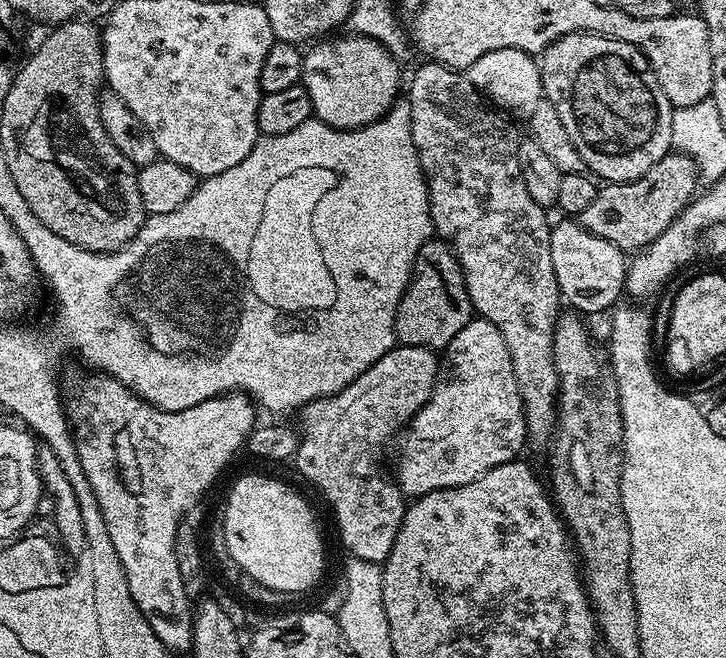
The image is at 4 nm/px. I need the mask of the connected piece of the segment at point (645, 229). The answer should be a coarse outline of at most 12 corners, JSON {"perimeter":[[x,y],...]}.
{"perimeter":[[675,150],[630,183],[605,183],[580,212],[625,252],[662,234],[697,195]]}

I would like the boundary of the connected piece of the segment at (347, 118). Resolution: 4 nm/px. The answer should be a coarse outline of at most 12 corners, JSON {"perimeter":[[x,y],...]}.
{"perimeter":[[357,34],[313,43],[315,119],[364,128],[397,103],[401,65]]}

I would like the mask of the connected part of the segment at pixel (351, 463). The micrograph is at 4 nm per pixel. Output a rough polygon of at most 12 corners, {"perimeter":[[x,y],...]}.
{"perimeter":[[400,344],[299,409],[294,465],[340,540],[383,565],[406,497],[384,447],[426,406],[433,349]]}

